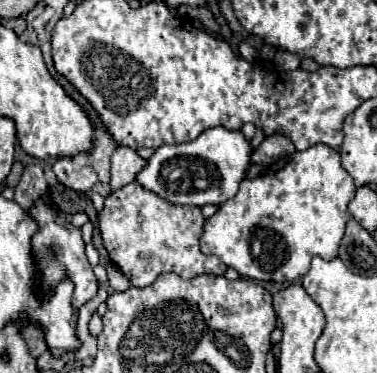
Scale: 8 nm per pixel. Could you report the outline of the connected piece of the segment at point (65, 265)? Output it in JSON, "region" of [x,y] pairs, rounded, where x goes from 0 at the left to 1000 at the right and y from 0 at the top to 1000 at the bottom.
{"region":[[[93,552],[77,563],[77,574],[88,579],[88,590],[98,590],[103,601],[103,622],[82,638],[82,654],[103,686],[103,724],[114,735],[114,761],[119,772],[146,767],[146,756],[156,756],[156,745],[167,745],[172,735],[188,740],[188,751],[199,756],[199,783],[194,783],[194,820],[215,826],[236,799],[252,794],[263,756],[247,735],[247,718],[231,702],[225,686],[225,654],[215,643],[215,622],[204,611],[194,611],[188,601],[151,601],[146,595],[146,563],[135,552]]]}

